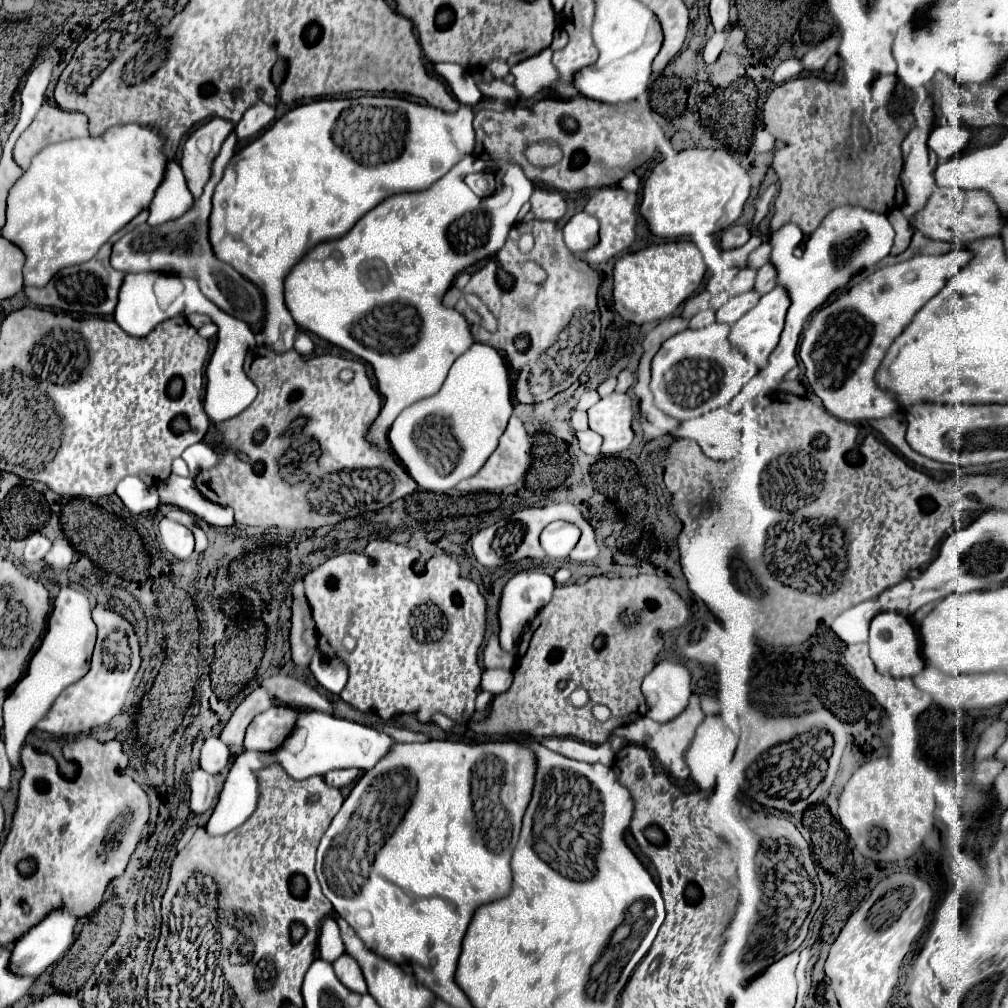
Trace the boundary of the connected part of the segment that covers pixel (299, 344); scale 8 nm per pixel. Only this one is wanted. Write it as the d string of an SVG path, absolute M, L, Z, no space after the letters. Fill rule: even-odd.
M298 330L298 334L296 334L296 344L294 344L294 348L296 348L296 352L300 352L300 354L310 354L314 346L312 346L312 340L310 340L310 336L308 336L306 332Z

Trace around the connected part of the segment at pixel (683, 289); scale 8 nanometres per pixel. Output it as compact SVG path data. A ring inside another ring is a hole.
M680 240L654 244L632 254L624 254L616 260L614 270L614 310L628 322L646 324L674 314L678 306L700 288L706 274L706 264L694 242Z

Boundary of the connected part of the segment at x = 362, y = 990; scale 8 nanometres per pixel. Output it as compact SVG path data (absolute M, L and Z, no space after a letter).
M342 954L336 962L334 962L334 972L336 976L342 980L342 984L352 990L352 992L358 992L358 994L366 994L368 988L366 988L366 982L364 982L364 974L362 974L362 968L358 966L358 962L348 956L348 954Z

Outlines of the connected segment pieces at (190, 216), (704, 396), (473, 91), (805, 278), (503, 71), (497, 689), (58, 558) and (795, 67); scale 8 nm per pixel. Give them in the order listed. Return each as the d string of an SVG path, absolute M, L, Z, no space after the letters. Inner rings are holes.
M236 134L228 136L228 140L222 144L220 154L216 156L212 164L212 176L208 184L204 186L204 192L200 198L194 200L194 206L178 216L176 220L168 220L160 226L150 226L150 224L140 224L136 230L124 234L112 248L110 264L120 270L120 272L162 272L162 274L178 274L186 278L194 278L202 290L202 294L214 302L218 308L224 312L232 314L234 318L240 318L248 324L258 324L264 316L264 300L258 288L240 276L230 264L220 262L212 250L210 238L208 238L208 218L212 210L212 194L216 184L222 180L222 172L232 158L236 148Z
M714 322L706 328L684 330L668 338L652 360L652 394L656 406L676 420L688 420L726 406L746 382L758 374L758 366L728 340L732 326Z
M436 64L436 74L440 74L452 88L454 96L464 104L478 104L482 94L474 84L474 78L460 64Z
M860 206L834 208L822 220L822 224L816 228L816 232L808 236L802 258L796 258L796 256L792 258L792 250L796 246L800 246L800 242L804 240L804 234L798 226L786 224L780 230L771 233L769 242L772 244L772 262L776 264L776 270L778 270L778 284L788 288L792 308L788 310L786 326L782 330L780 342L774 348L774 352L770 354L768 368L760 370L760 374L752 380L748 394L752 392L756 396L764 396L764 394L776 390L782 384L784 376L792 368L798 366L796 348L800 342L800 334L802 334L808 318L816 312L816 308L820 308L836 290L844 288L852 280L852 276L878 264L884 258L884 216L886 214L870 212Z
M500 58L490 60L490 62L486 64L486 68L494 74L494 78L504 78L504 76L510 74L510 66L508 66L504 60L500 60Z
M484 670L482 674L482 690L490 690L494 696L506 692L512 684L512 672L508 670Z
M58 538L54 544L52 544L52 548L50 548L50 552L46 554L46 562L52 566L52 568L66 568L70 562L72 562L72 558L74 558L74 546L70 544L70 540L68 538Z
M788 58L788 60L784 60L784 62L780 62L780 66L776 68L776 72L774 72L774 84L782 84L782 82L786 82L786 80L790 80L790 78L796 78L796 76L800 76L804 72L804 64L802 64L802 60L800 58Z

